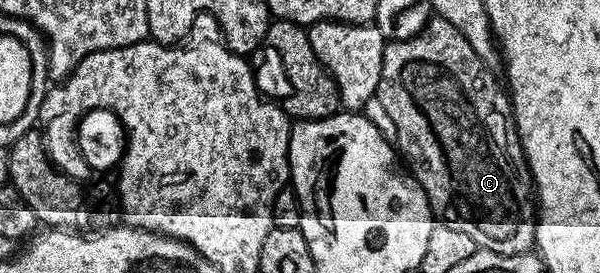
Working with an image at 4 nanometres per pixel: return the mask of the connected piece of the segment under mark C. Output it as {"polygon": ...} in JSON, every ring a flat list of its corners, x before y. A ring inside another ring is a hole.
{"polygon":[[432,16,425,24,425,28,421,28,421,32,417,32,417,36,400,42,388,41,385,56,381,60,381,80,377,84,377,97,379,103,385,108,385,112,389,112,389,116,393,119,393,124,397,128,397,140,394,145,405,166,405,161,407,161,406,169,411,177,425,192,432,215,438,221,449,224,449,228,457,228,459,231,465,232,473,239,478,249,492,250,498,254,525,254,535,245,537,203,533,197,531,172,527,169,527,161,519,143,519,133,515,130,515,119,511,112,508,91,501,85,500,79,498,82,491,75,491,69,492,67,488,63,481,60,481,56,477,56,477,52,473,52,473,44,469,44,469,40,465,40,465,36,461,36,461,32,457,32,457,28,453,28,453,24,449,24,449,20]]}

